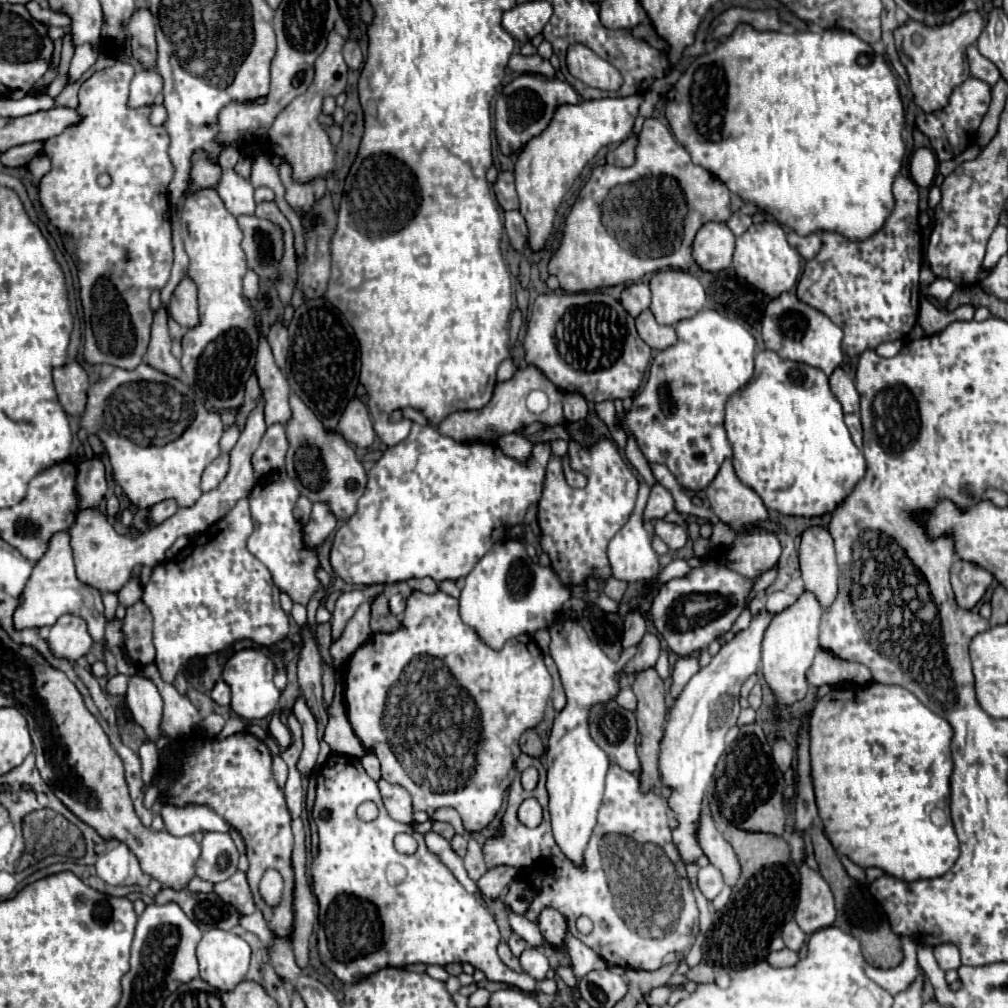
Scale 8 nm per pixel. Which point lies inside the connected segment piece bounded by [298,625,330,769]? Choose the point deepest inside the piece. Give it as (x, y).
(309, 665)

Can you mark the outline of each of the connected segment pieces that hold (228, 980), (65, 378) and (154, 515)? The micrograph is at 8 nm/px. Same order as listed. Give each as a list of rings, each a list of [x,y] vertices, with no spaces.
[[[212,929],[204,933],[196,955],[200,977],[220,991],[232,991],[246,977],[250,945],[232,931]]]
[[[76,361],[60,369],[54,369],[54,387],[58,393],[60,405],[68,415],[80,417],[86,411],[90,381],[86,371]]]
[[[168,499],[168,501],[162,501],[162,503],[158,503],[158,505],[154,505],[154,507],[150,509],[150,519],[152,519],[156,525],[160,525],[160,523],[166,521],[168,517],[172,517],[176,511],[178,511],[178,505],[176,505],[172,499]]]

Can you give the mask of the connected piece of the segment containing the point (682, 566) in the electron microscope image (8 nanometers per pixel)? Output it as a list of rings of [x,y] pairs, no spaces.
[[[676,559],[676,561],[672,561],[672,563],[668,563],[668,565],[664,567],[664,571],[656,577],[656,581],[666,583],[666,581],[670,581],[670,579],[686,577],[686,573],[690,573],[690,569],[692,569],[692,567],[688,565],[686,559]]]

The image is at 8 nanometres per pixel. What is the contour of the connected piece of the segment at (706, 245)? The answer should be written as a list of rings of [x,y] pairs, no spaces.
[[[706,223],[696,233],[692,255],[704,271],[722,271],[732,263],[734,241],[736,237],[726,223]]]

